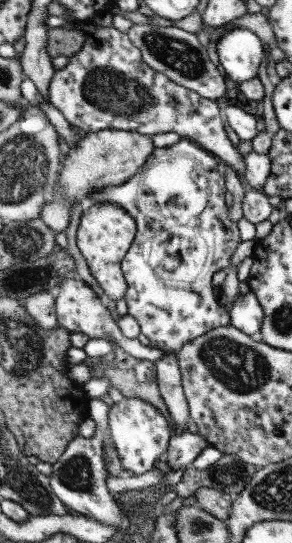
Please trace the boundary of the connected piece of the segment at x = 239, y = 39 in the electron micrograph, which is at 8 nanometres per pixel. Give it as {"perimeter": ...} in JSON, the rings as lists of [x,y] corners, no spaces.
{"perimeter":[[[244,28],[226,31],[216,42],[219,65],[235,83],[242,83],[256,76],[263,55],[262,41]]]}

